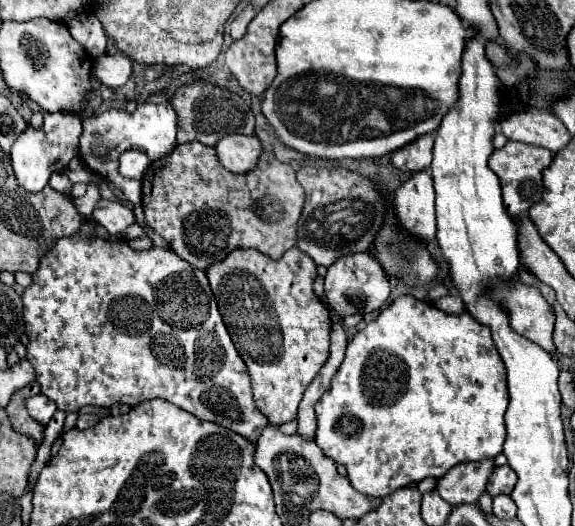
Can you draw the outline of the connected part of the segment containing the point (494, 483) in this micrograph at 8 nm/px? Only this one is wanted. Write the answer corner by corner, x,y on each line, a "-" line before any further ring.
509,465
495,467
491,477
489,477
489,483
487,483
487,493
491,497
501,495
501,493
511,493
515,483
517,483
517,475
515,475
515,471

